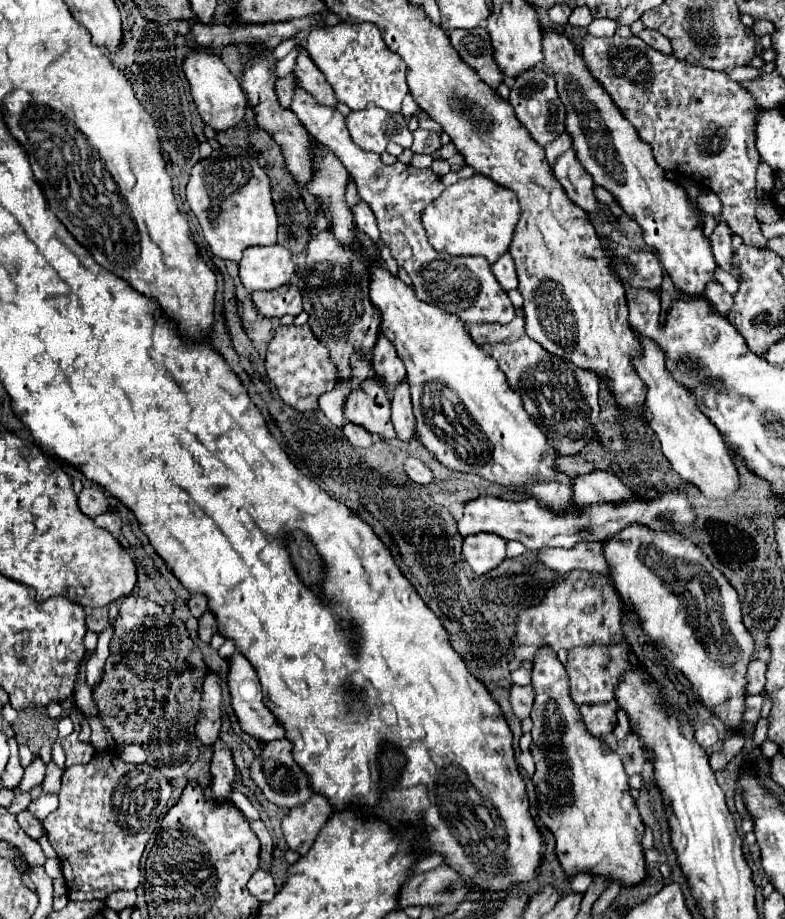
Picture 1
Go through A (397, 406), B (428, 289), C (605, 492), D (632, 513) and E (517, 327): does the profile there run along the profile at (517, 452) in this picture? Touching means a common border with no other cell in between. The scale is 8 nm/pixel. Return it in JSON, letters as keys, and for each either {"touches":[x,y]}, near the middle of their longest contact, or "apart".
{"A":{"touches":[412,408]},"B":{"touches":[435,305]},"C":{"touches":[571,491]},"D":{"touches":[548,504]},"E":{"touches":[471,337]}}

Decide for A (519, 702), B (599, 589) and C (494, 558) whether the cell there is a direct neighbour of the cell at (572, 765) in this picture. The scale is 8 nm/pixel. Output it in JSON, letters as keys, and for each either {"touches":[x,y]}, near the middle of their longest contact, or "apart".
{"A":{"touches":[533,699]},"B":{"touches":[544,646]},"C":"apart"}

